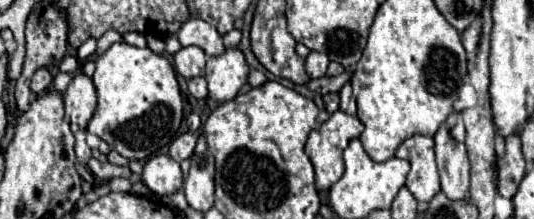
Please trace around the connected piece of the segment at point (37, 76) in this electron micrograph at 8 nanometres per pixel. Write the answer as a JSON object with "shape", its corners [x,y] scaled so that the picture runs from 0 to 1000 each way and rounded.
{"shape":[[[69,320],[66,338],[62,338],[62,365],[58,365],[58,420],[62,429],[77,429],[77,420],[84,420],[92,393],[96,393],[96,338],[92,338],[92,320]]]}

